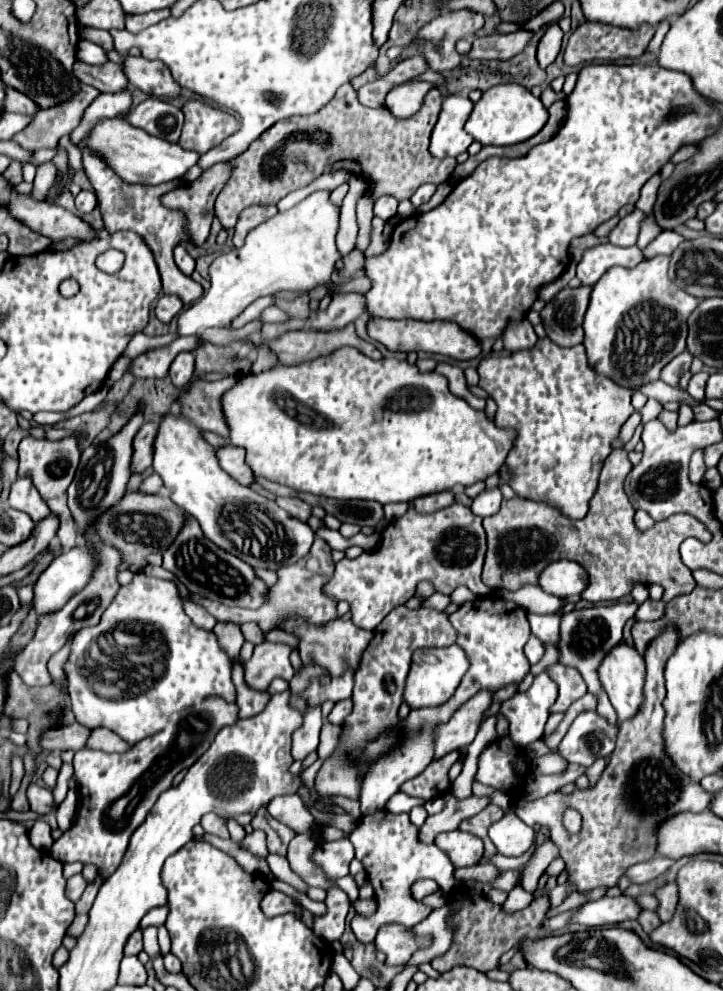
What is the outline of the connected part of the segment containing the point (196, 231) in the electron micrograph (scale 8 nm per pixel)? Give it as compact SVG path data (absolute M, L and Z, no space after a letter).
M216 164L202 172L196 182L188 182L178 190L164 196L164 204L170 208L180 208L188 214L188 230L192 232L194 244L204 244L210 234L214 218L214 200L224 188L228 178L228 164Z

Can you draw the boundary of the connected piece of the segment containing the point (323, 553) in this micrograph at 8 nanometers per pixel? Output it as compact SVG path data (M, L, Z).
M316 538L314 544L312 544L310 554L304 560L300 560L300 564L294 564L294 566L278 570L278 582L270 588L268 600L264 602L264 606L260 610L228 608L224 604L216 604L212 600L204 600L202 596L196 596L196 594L192 594L192 600L202 604L218 622L234 622L234 624L258 622L264 632L274 630L276 624L282 618L288 618L290 614L298 614L298 616L302 616L304 620L308 620L312 624L318 624L318 622L324 624L324 622L336 618L336 604L332 604L332 600L328 600L322 594L322 586L332 578L332 572L334 572L334 562L330 558L330 546L324 540Z

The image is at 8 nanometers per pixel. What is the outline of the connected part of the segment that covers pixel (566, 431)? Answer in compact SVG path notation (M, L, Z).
M544 338L544 340L538 340L536 348L532 348L530 352L492 352L488 356L482 358L480 366L478 366L478 374L480 374L480 388L484 388L492 398L494 402L498 404L498 410L496 410L496 426L498 428L510 428L516 432L516 438L514 438L514 444L512 444L512 450L508 452L508 458L506 458L506 464L510 466L514 478L510 482L510 486L514 488L516 494L524 496L524 498L534 498L534 500L544 500L552 506L558 506L566 516L570 518L584 518L586 512L588 512L588 500L592 498L594 490L596 490L596 484L598 484L598 474L600 474L600 468L602 468L602 462L604 458L610 454L610 442L614 440L614 436L618 436L622 424L628 420L628 416L634 412L632 404L630 404L630 388L624 388L624 386L618 386L614 380L610 380L608 376L602 376L598 374L590 364L588 364L588 356L586 356L586 348L582 344L578 346L572 346L572 348L562 348L562 346L556 346L552 344L552 340Z

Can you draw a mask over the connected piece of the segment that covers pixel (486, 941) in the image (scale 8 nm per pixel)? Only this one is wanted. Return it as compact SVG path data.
M458 884L452 894L448 894L450 902L460 902L460 912L456 914L456 924L460 924L460 928L456 928L456 944L452 944L450 952L444 954L442 958L434 958L432 966L438 972L448 972L454 966L468 966L474 968L478 972L488 972L500 966L500 956L506 954L512 946L516 946L526 934L534 934L540 928L542 918L548 912L548 898L540 896L534 898L532 904L520 912L514 914L504 914L500 910L500 906L488 902L488 898L482 896L472 896L464 884Z

